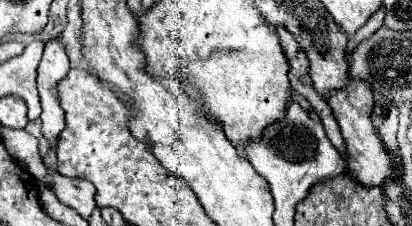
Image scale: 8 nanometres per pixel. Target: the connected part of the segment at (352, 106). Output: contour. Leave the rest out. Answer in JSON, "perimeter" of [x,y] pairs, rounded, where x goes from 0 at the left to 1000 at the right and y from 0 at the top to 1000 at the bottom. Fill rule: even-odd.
{"perimeter":[[[854,350],[845,358],[840,385],[801,403],[796,420],[796,465],[806,473],[806,500],[825,553],[825,588],[840,624],[840,730],[845,757],[883,819],[898,827],[927,827],[937,792],[956,783],[956,712],[937,677],[913,571],[903,571],[898,544],[898,482],[903,482],[903,394],[893,358],[879,350]]]}

